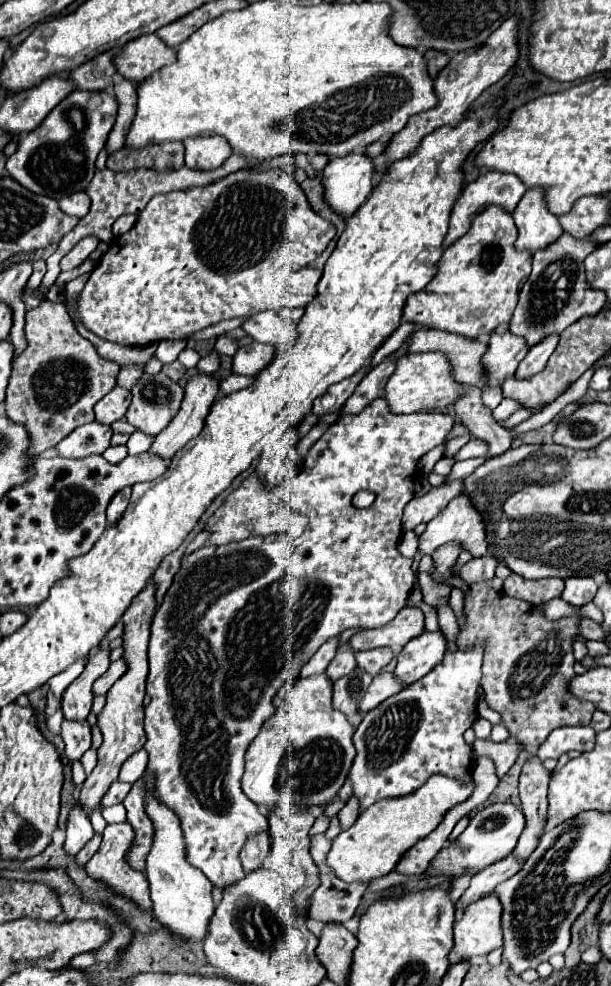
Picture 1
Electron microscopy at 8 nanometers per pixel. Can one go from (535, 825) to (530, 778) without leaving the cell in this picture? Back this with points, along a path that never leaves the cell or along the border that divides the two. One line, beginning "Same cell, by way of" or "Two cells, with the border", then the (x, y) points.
Same cell, by way of (527, 802)

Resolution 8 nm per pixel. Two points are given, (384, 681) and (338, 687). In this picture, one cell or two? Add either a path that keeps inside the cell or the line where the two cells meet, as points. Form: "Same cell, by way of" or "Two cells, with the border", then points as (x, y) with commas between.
Two cells, with the border (363, 714), (359, 710), (359, 702), (360, 699), (364, 696), (364, 693), (367, 692), (368, 687), (371, 685), (371, 682), (373, 681), (374, 677)

